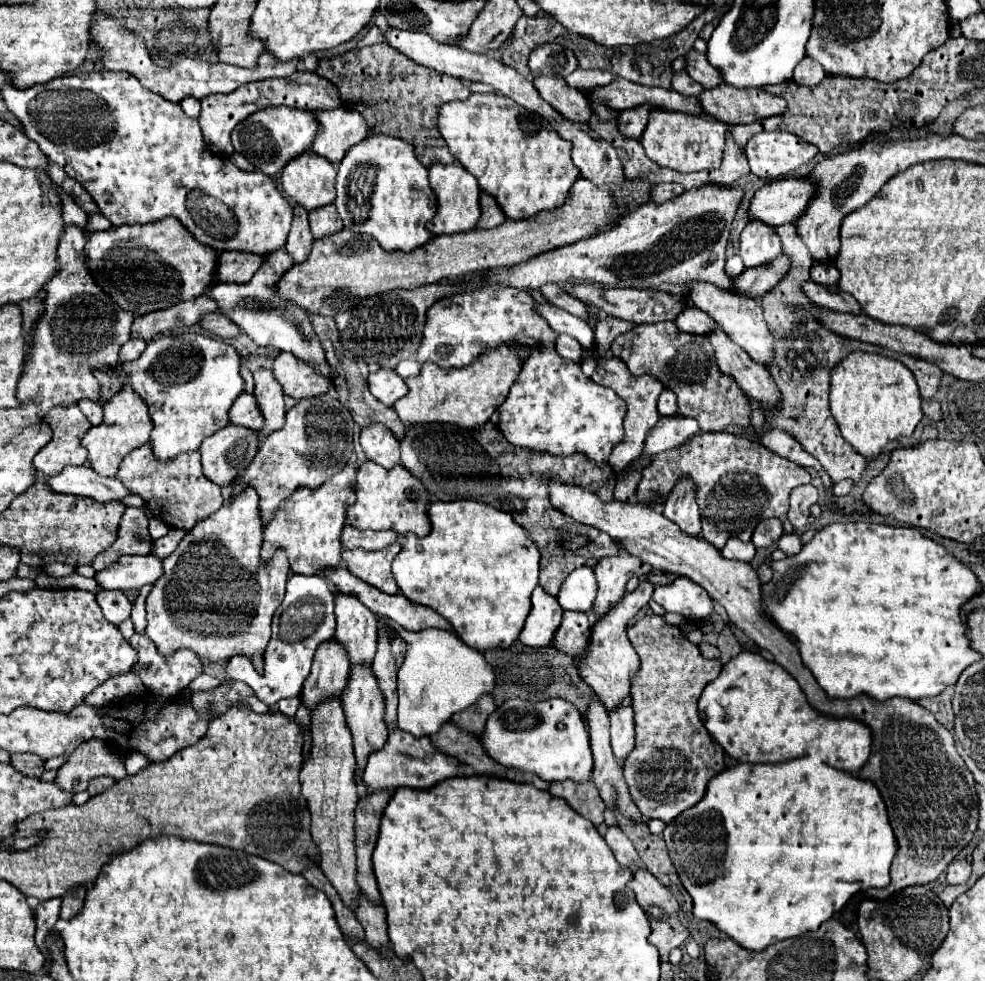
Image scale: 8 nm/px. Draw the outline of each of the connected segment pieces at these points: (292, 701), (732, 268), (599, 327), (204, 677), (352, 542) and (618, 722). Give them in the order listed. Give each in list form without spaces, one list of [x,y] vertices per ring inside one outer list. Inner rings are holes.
[[[284,698],[284,700],[280,700],[278,702],[278,710],[282,712],[282,714],[286,714],[286,716],[290,716],[290,718],[294,718],[294,714],[296,714],[296,710],[298,710],[298,706],[300,706],[300,700],[298,698]]]
[[[732,256],[732,258],[728,258],[728,262],[726,262],[726,276],[728,278],[734,278],[734,276],[738,276],[738,274],[742,274],[742,260],[740,260],[740,256]]]
[[[606,316],[606,318],[600,318],[598,322],[594,322],[592,326],[594,326],[594,334],[598,336],[598,344],[602,344],[602,352],[608,352],[612,340],[616,336],[632,330],[634,328],[634,322],[626,322],[622,318]]]
[[[200,674],[200,676],[196,676],[192,682],[190,682],[190,690],[192,692],[196,692],[196,690],[206,690],[206,688],[214,688],[218,684],[218,680],[216,678],[212,678],[212,676],[208,676],[208,674]]]
[[[346,526],[342,530],[342,546],[362,548],[362,550],[380,550],[388,548],[398,540],[398,532],[374,532],[374,530],[356,530],[352,526]]]
[[[622,704],[618,712],[610,714],[612,724],[612,752],[620,764],[628,758],[628,754],[634,750],[634,718],[632,718],[632,706]]]

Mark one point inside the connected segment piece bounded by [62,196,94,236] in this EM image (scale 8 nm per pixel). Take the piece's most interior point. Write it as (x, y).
(74, 215)

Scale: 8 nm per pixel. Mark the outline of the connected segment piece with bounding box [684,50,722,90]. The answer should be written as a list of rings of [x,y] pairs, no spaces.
[[[690,50],[686,54],[686,68],[684,70],[686,70],[686,74],[692,80],[696,80],[698,84],[702,84],[704,90],[714,88],[714,86],[718,86],[722,82],[720,76],[718,76],[718,70],[712,68],[710,62],[706,60],[706,56],[700,54],[700,52],[696,52],[696,50]]]

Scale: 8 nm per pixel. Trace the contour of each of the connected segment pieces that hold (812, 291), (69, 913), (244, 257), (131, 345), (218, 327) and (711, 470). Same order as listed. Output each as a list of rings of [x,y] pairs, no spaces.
[[[806,282],[804,284],[804,294],[816,302],[818,306],[832,310],[832,312],[846,312],[846,314],[862,314],[862,306],[858,304],[858,300],[854,300],[854,296],[850,296],[848,292],[842,290],[832,290],[826,286],[818,286],[816,282]]]
[[[76,888],[74,892],[66,894],[62,898],[62,908],[60,908],[60,918],[62,920],[70,920],[74,916],[80,914],[80,910],[84,908],[84,896],[86,896],[86,888]]]
[[[236,250],[220,252],[218,282],[236,282],[236,284],[250,282],[250,278],[262,266],[264,258],[266,256],[252,252],[236,252]]]
[[[136,338],[128,340],[120,348],[120,362],[134,362],[134,360],[138,360],[142,356],[144,348],[146,348],[146,342],[144,340],[136,340]]]
[[[212,312],[200,318],[198,326],[210,334],[216,334],[220,338],[236,338],[240,334],[240,328],[236,324],[232,324],[230,320],[226,320],[226,316],[222,316],[220,312]]]
[[[702,432],[680,448],[662,452],[642,470],[638,484],[638,500],[646,500],[650,492],[670,494],[678,476],[690,470],[698,484],[698,506],[702,514],[702,538],[722,548],[728,538],[736,536],[742,542],[752,538],[758,522],[766,518],[782,518],[790,506],[790,492],[800,484],[810,484],[812,476],[800,464],[794,464],[766,450],[758,442],[736,438],[722,432]]]

